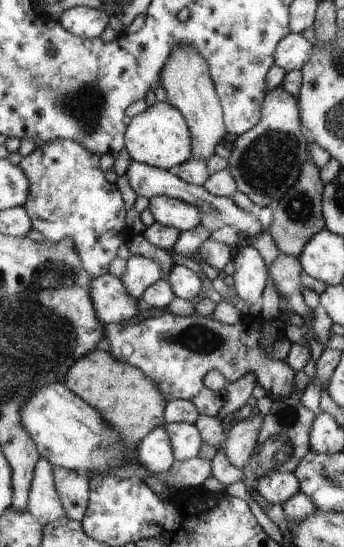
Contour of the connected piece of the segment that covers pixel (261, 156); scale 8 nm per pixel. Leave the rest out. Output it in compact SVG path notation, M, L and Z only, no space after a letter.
M279 86L268 90L259 124L233 140L227 169L233 175L238 190L249 196L258 208L274 207L296 184L305 162L310 160L302 121L297 98Z

